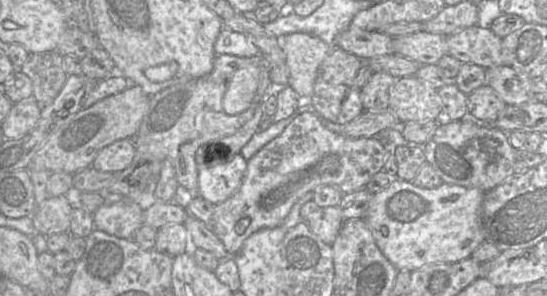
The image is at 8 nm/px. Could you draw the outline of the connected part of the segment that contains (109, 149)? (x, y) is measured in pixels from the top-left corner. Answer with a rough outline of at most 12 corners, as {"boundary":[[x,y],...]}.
{"boundary":[[121,139],[103,148],[91,167],[121,172],[135,155],[134,142]]}

